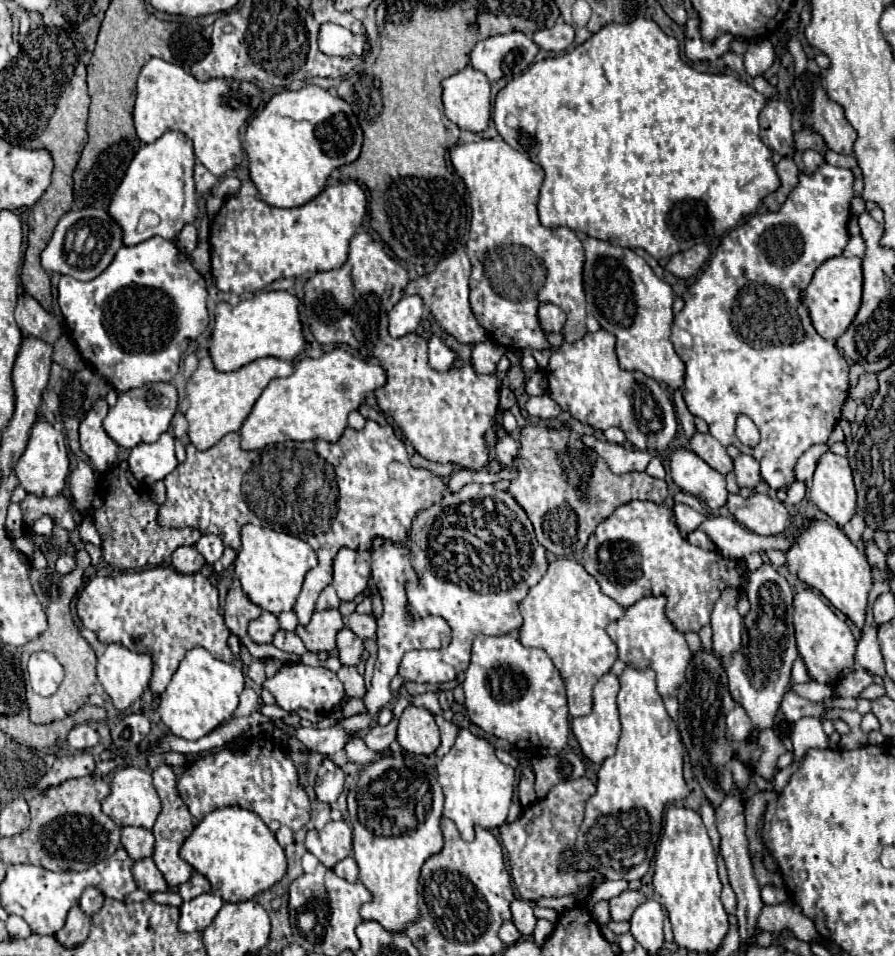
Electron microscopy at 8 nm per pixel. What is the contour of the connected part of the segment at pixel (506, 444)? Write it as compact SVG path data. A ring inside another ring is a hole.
M504 434L502 438L498 438L498 442L496 442L496 456L498 456L502 466L512 466L514 464L514 458L518 454L518 446L520 444L510 434Z

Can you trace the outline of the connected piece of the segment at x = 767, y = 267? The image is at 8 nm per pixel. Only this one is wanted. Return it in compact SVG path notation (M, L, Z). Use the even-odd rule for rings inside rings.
M822 164L818 168L816 174L806 176L800 174L800 184L792 190L792 194L788 196L788 200L782 204L782 210L778 212L764 212L764 214L754 214L752 218L748 218L748 222L740 228L734 228L730 234L726 234L714 254L714 258L708 264L708 270L702 272L702 276L698 280L694 280L694 284L688 286L688 290L684 292L684 308L682 312L674 318L674 326L672 326L672 344L676 348L676 354L682 358L682 362L686 364L686 372L684 372L684 384L682 384L682 396L686 400L688 410L702 418L708 424L710 434L722 444L734 444L740 452L750 454L758 460L760 464L760 472L762 478L768 482L768 486L772 490L778 488L786 488L794 482L794 464L796 460L814 444L824 444L830 436L830 432L834 430L834 426L840 420L840 408L848 398L848 364L844 360L844 356L838 352L836 344L830 340L824 340L812 326L810 316L802 304L802 292L806 290L806 286L810 284L816 268L832 258L832 256L840 256L846 242L848 242L848 218L850 218L850 200L852 200L852 186L854 186L854 176L850 170L842 170L842 168L834 168L828 164ZM738 414L746 414L754 420L754 424L760 430L760 442L754 448L744 448L744 444L738 442L736 434L734 434L734 424L736 424L736 416Z

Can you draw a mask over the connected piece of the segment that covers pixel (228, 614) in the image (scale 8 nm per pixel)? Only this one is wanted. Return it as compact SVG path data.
M240 586L230 588L228 596L226 596L226 608L224 608L224 620L226 626L230 628L232 634L240 636L246 634L248 622L258 618L262 614L262 608L254 602L250 602L250 598L242 592Z

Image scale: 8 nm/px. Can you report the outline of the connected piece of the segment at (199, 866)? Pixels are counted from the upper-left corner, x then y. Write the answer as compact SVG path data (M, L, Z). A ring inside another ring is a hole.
M228 806L222 810L214 810L206 814L194 828L194 832L186 838L186 842L180 848L180 856L202 876L208 878L210 888L222 896L224 902L244 902L252 900L256 894L268 890L274 886L284 874L286 874L286 854L282 846L276 842L270 828L262 822L260 816L256 816L250 810Z

